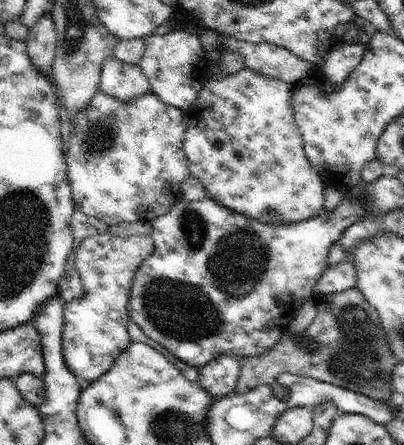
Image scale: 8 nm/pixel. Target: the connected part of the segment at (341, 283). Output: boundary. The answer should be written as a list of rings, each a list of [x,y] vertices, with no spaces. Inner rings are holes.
[[[342,261],[336,266],[327,266],[324,274],[318,278],[314,288],[314,297],[330,296],[356,287],[356,268],[350,261]]]

